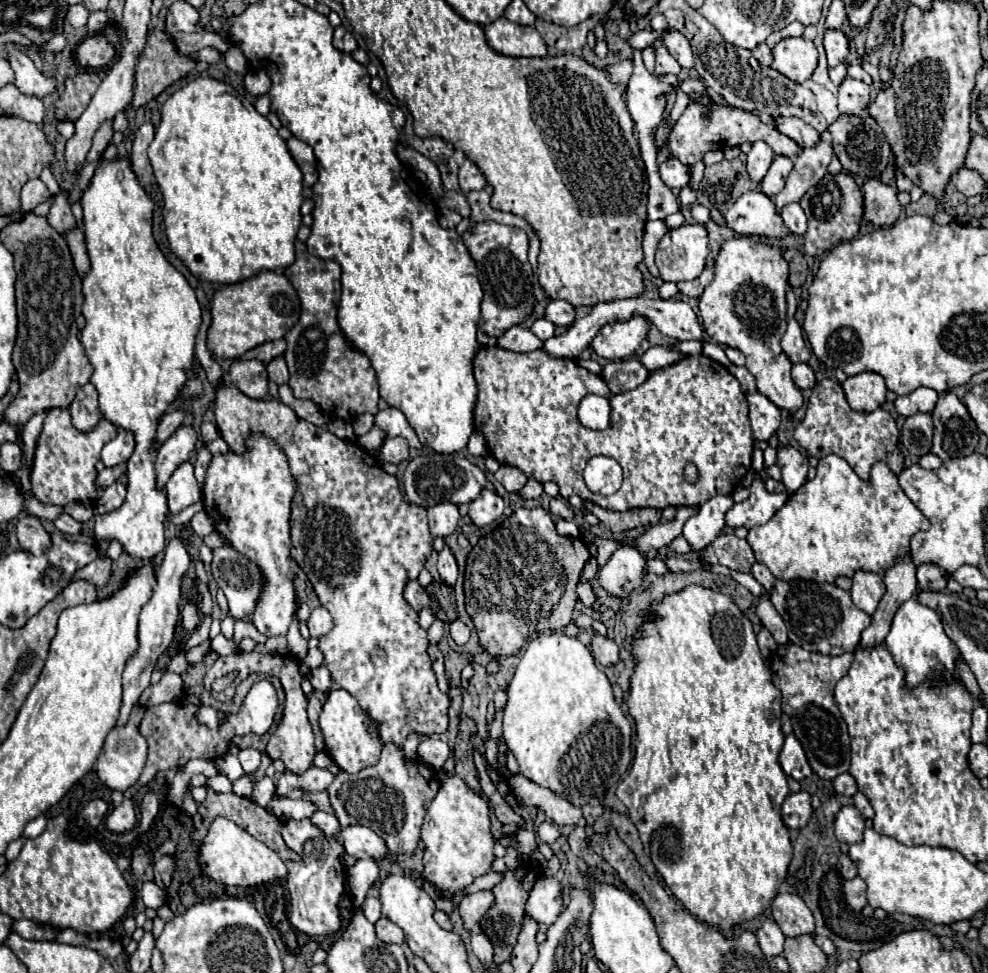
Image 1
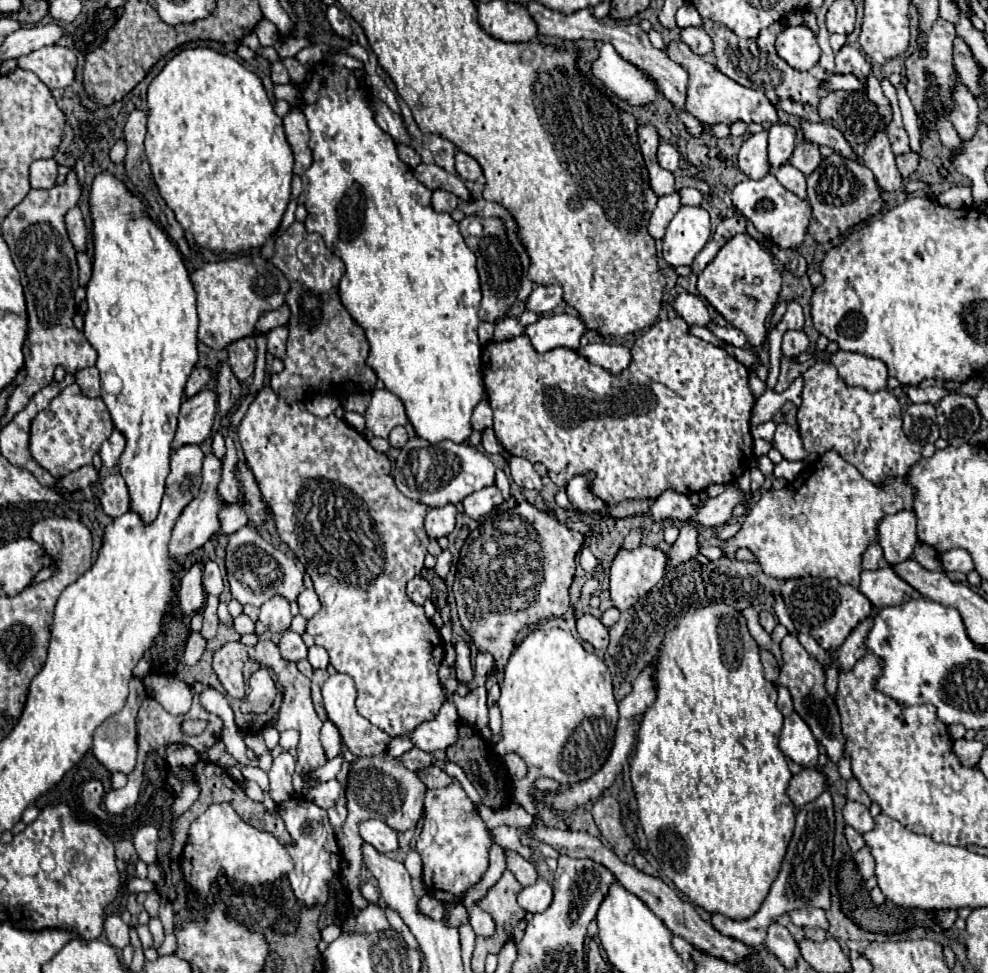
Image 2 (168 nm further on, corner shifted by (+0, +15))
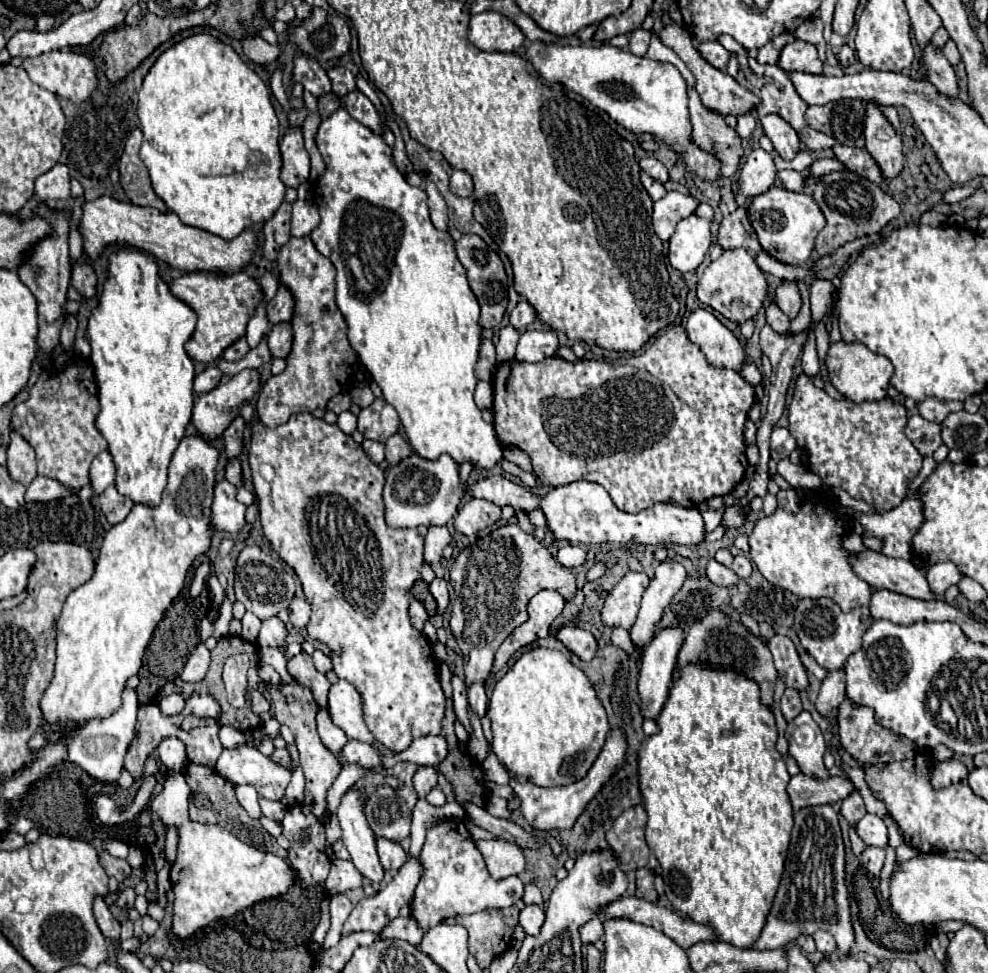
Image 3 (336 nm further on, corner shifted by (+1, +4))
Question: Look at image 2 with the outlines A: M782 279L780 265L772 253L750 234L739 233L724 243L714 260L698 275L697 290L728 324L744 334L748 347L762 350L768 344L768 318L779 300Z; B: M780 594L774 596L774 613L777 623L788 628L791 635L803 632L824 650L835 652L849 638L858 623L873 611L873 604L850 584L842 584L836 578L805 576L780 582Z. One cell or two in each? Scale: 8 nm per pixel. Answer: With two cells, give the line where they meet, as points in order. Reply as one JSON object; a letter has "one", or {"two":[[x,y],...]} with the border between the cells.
{"A":"one","B":{"two":[[780,594],[789,618],[797,631]]}}

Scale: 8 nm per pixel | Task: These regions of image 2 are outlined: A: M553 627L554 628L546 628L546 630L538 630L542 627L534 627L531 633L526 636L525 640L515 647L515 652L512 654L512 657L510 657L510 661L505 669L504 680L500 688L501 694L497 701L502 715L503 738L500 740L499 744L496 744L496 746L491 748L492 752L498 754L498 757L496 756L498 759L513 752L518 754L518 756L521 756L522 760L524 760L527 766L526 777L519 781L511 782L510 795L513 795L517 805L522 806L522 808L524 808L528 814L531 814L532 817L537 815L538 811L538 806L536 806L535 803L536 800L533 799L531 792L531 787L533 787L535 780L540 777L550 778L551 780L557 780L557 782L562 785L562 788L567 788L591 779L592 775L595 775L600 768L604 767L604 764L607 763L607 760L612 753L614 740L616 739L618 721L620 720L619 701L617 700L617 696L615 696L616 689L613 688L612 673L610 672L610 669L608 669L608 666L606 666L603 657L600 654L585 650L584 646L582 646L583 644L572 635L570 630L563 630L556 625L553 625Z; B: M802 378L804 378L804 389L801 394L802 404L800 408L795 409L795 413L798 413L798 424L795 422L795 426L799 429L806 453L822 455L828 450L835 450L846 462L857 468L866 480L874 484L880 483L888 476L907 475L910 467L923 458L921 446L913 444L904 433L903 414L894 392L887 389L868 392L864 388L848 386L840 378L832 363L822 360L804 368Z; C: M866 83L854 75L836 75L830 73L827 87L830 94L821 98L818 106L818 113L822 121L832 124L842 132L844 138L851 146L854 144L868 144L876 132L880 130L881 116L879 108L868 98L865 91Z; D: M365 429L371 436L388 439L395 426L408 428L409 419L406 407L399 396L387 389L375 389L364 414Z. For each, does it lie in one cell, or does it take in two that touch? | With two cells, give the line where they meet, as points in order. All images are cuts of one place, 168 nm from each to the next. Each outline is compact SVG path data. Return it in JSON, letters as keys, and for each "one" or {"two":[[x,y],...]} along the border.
{"A":"one","B":"one","C":{"two":[[831,91],[836,89],[862,89],[864,91]]},"D":"one"}

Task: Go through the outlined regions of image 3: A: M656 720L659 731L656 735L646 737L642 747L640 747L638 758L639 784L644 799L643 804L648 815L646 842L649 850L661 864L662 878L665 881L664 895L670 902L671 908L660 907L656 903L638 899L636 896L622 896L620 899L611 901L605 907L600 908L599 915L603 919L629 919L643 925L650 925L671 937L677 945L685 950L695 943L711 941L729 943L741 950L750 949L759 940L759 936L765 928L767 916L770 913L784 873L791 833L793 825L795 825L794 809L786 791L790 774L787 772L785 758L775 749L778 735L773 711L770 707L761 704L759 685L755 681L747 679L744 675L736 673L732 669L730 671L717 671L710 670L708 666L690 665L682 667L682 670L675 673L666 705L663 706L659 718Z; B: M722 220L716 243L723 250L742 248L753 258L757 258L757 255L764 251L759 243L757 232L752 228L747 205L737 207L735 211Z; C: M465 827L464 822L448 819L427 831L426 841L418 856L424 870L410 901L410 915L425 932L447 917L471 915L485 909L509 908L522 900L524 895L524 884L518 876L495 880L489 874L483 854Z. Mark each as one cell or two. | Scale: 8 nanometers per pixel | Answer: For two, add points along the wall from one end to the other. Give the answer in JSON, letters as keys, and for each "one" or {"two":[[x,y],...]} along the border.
{"A":{"two":[[670,908],[679,911],[696,922],[708,924],[712,928],[715,941]]},"B":"one","C":"one"}

